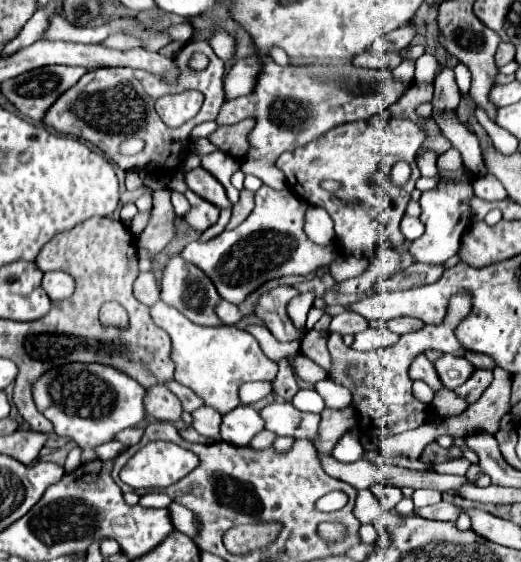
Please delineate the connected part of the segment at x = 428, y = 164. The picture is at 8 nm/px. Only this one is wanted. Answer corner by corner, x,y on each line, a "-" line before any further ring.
424,151
424,153
418,157
418,169
420,169
422,177
436,177
436,175
438,175
436,157
432,155
432,151

